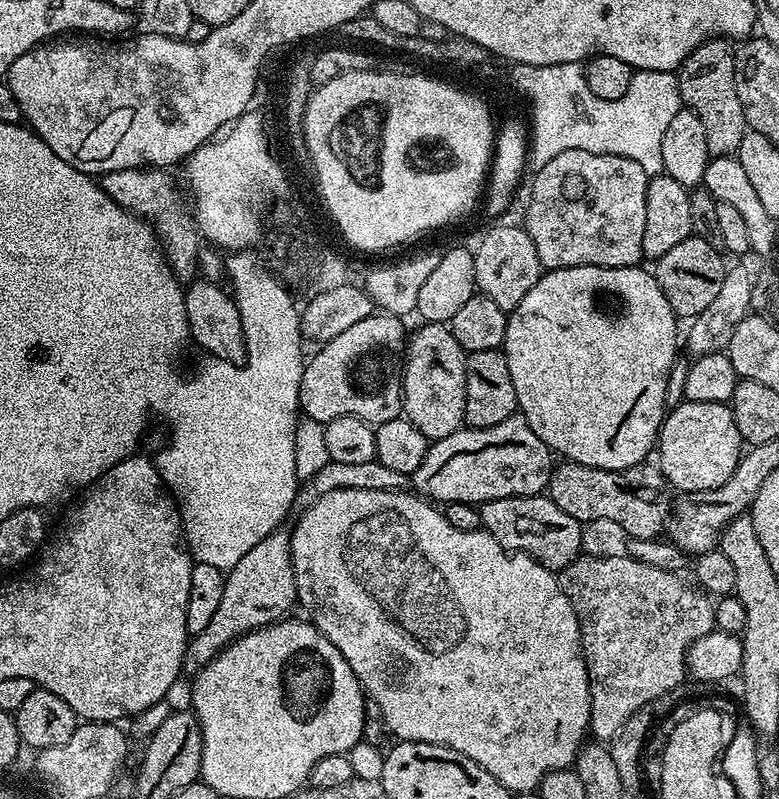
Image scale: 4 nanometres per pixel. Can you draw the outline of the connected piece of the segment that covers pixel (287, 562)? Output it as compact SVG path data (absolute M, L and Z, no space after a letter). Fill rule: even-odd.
M277 531L267 536L254 550L249 550L239 562L227 569L222 590L222 602L214 618L202 634L191 637L184 652L183 671L195 674L207 666L218 653L235 642L240 636L256 628L264 628L281 619L291 604L297 603L296 579L292 565L292 538L287 531Z

